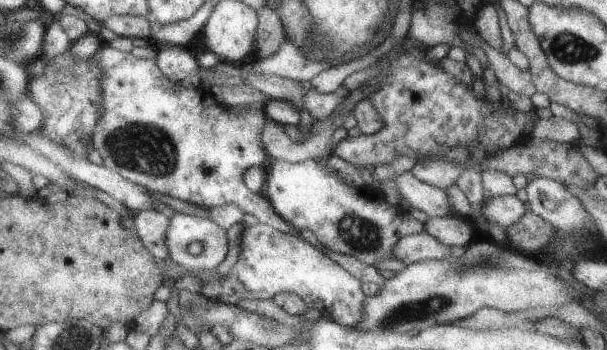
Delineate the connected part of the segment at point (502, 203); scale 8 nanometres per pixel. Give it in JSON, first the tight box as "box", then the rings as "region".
{"box":[482,195,526,228],"region":[[[503,195],[489,199],[482,208],[486,221],[496,221],[509,228],[526,214],[525,204],[516,195]]]}

